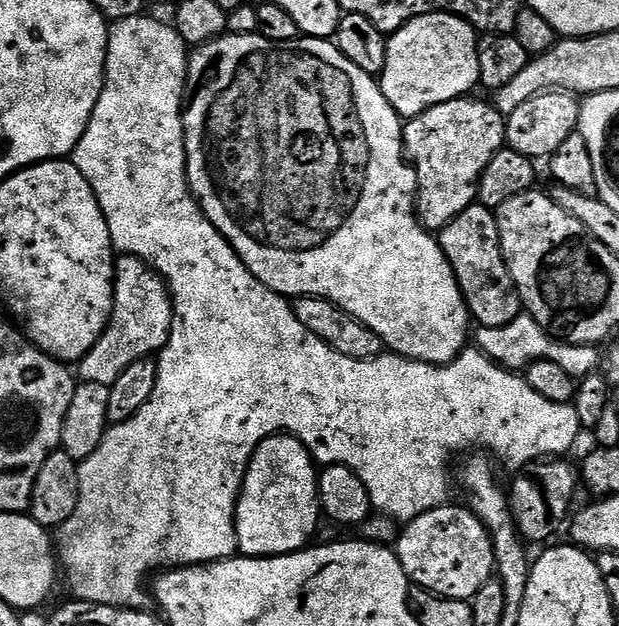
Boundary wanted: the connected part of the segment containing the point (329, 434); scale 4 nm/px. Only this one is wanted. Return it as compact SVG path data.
M140 16L137 18L126 18L120 22L114 23L110 27L107 36L107 67L103 73L103 91L101 96L97 100L97 108L93 108L93 116L89 120L89 124L85 128L85 132L81 136L81 140L75 145L73 151L73 161L75 166L81 172L81 176L85 176L85 180L89 180L89 188L93 188L93 192L97 196L97 204L101 208L101 212L105 216L105 224L109 228L109 236L111 237L111 245L120 255L131 254L134 258L139 258L147 265L152 266L156 272L163 277L164 282L167 284L167 291L171 294L171 308L173 311L173 317L171 319L171 335L167 341L167 345L163 347L161 353L158 355L157 361L159 363L159 371L157 372L157 384L153 388L153 396L149 396L149 400L145 404L145 408L141 408L141 412L137 412L129 420L124 422L117 422L108 425L105 436L101 440L101 444L97 444L97 452L93 452L93 456L83 459L79 463L79 503L77 508L73 512L73 516L69 516L69 520L65 520L63 526L58 527L57 530L57 557L65 567L65 582L71 585L71 590L76 599L80 602L96 602L97 604L105 604L106 606L125 606L128 610L142 610L150 607L153 602L152 595L147 594L143 591L143 581L147 578L147 573L150 570L155 570L158 566L162 568L182 568L184 566L197 566L204 562L220 562L226 558L236 557L239 545L237 544L237 532L235 531L235 509L237 508L237 500L239 499L239 493L243 487L243 481L247 475L247 465L249 460L253 456L253 452L257 448L257 444L261 444L261 440L265 440L271 434L292 434L297 440L301 440L301 444L305 444L305 448L310 452L312 458L315 459L316 463L320 467L324 466L344 466L354 472L357 477L361 480L361 484L365 484L365 488L369 492L371 497L372 507L376 511L383 514L388 514L389 517L395 519L400 524L406 524L412 522L417 516L421 516L425 512L429 512L433 508L438 506L448 505L449 499L447 498L451 494L451 482L453 486L453 474L447 469L451 466L451 457L454 456L458 450L462 452L470 451L472 448L482 448L484 451L490 452L500 463L504 462L507 466L515 466L514 468L522 468L527 466L531 462L538 462L540 460L550 459L552 456L567 456L567 453L575 446L575 441L578 440L579 434L581 435L581 427L577 420L577 412L575 411L574 405L571 402L554 402L553 400L545 400L545 396L541 396L541 392L533 392L533 388L527 383L526 377L520 376L519 378L515 374L510 374L507 370L502 370L495 362L500 362L503 366L508 366L511 370L522 371L524 368L531 365L532 362L540 362L541 360L553 360L553 364L561 364L561 368L565 368L565 372L569 372L572 378L578 380L585 377L586 374L594 374L600 369L599 366L599 354L598 349L595 346L573 346L570 342L561 342L558 338L552 338L546 330L542 330L537 324L537 320L533 320L531 315L526 312L519 313L516 318L509 324L504 326L479 326L474 331L473 342L476 342L485 353L491 358L486 358L479 350L471 350L472 348L464 349L463 353L458 354L455 359L451 362L446 362L444 366L434 366L428 362L414 362L412 358L403 358L400 354L393 354L390 352L384 352L377 358L369 358L365 362L359 362L355 358L349 356L341 356L341 352L337 352L333 348L329 348L329 344L325 344L321 340L317 340L317 336L313 336L313 332L309 332L309 328L301 325L301 320L297 320L297 316L293 312L291 302L286 297L277 292L273 292L265 284L261 284L261 280L257 280L257 276L253 276L253 272L249 272L249 268L245 268L245 264L237 256L237 252L231 247L230 244L223 238L223 234L216 226L213 225L203 215L203 209L199 206L199 203L195 200L195 195L191 193L191 187L187 185L187 149L185 148L185 140L183 139L183 112L185 109L185 91L187 90L187 63L189 61L189 47L186 42L181 40L181 36L175 31L174 25L168 24L167 26L163 22L158 22L155 18L147 18L148 16Z

